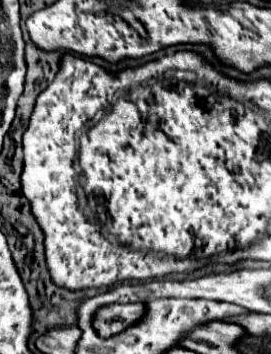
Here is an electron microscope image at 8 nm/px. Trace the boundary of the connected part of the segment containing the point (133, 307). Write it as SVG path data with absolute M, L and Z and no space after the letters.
M111 304L95 314L93 326L103 338L113 338L123 330L135 326L147 314L145 304Z

